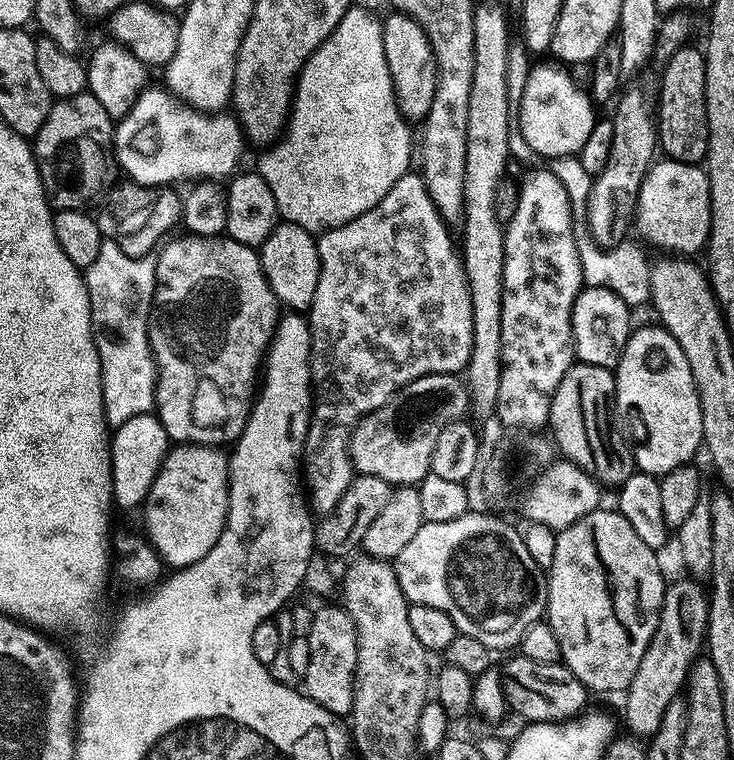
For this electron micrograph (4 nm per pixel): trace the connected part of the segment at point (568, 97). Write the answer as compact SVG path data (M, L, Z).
M536 68L528 76L524 89L520 92L520 136L524 144L532 152L542 156L572 156L579 153L580 148L590 138L590 130L596 121L595 109L591 95L584 92L572 81L571 76L560 68Z

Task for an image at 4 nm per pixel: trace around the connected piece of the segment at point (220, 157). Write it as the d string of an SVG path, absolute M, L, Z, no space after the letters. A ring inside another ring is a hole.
M145 87L128 115L118 124L119 131L121 128L125 132L125 142L136 148L148 148L152 140L156 140L157 146L160 147L156 156L164 160L164 164L150 165L149 174L164 176L168 184L174 183L175 180L196 182L201 178L231 177L237 171L240 147L246 144L240 121L235 115L200 112L163 87L152 87Z

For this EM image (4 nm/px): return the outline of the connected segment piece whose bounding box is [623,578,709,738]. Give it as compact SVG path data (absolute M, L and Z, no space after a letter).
M676 578L664 589L664 605L660 611L660 624L668 624L668 616L676 616L680 624L684 624L684 632L680 632L680 644L676 640L668 640L664 648L656 648L654 641L646 650L642 662L638 666L638 674L630 682L624 700L624 720L628 723L628 728L633 737L645 738L652 736L664 724L664 716L669 715L670 709L681 695L686 681L690 675L690 667L701 655L705 647L705 636L707 634L708 605L709 597L702 589L694 586L693 582L687 578Z

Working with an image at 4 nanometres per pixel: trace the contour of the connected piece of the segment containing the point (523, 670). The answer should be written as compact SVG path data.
M519 654L512 655L502 664L504 700L511 711L513 708L518 715L525 716L525 721L537 724L567 722L585 711L584 703L590 697L589 689L563 663L534 662Z

